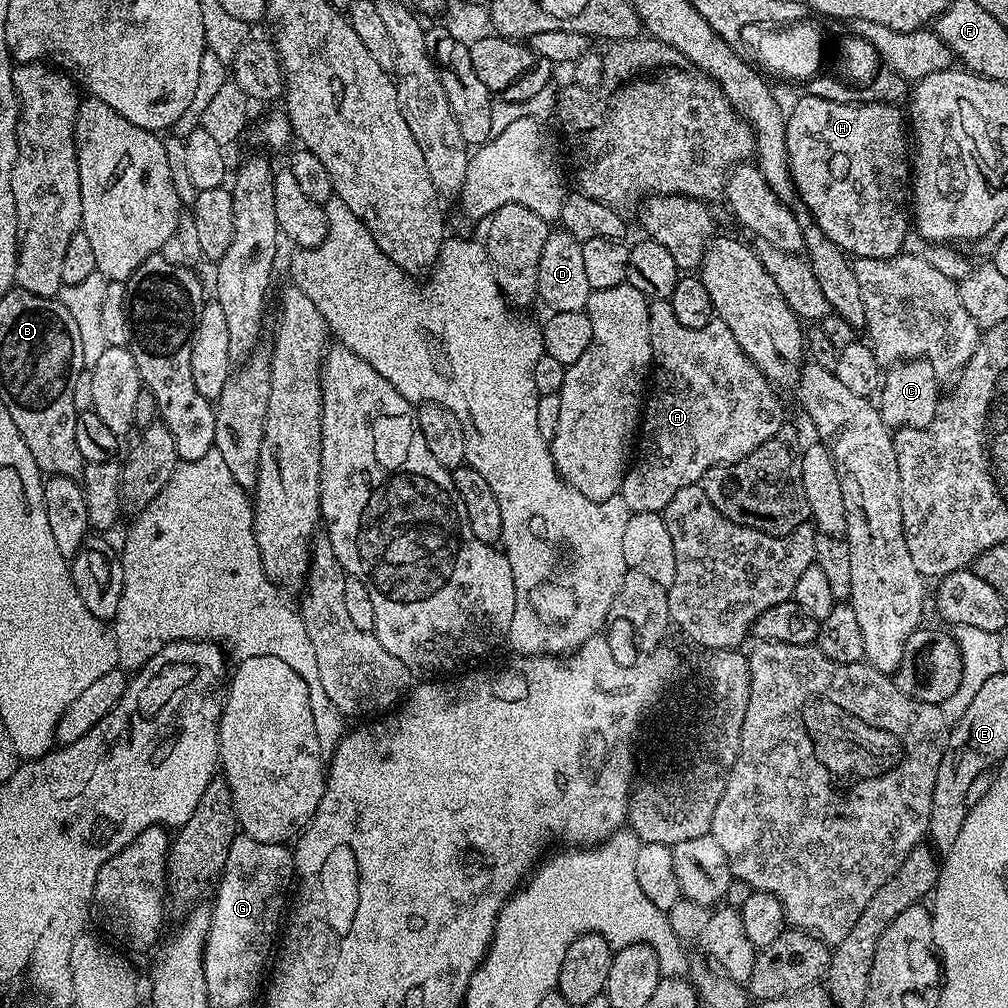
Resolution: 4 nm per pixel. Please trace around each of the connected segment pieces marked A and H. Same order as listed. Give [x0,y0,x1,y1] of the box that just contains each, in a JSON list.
[[618,300,786,513],[786,94,910,260]]

